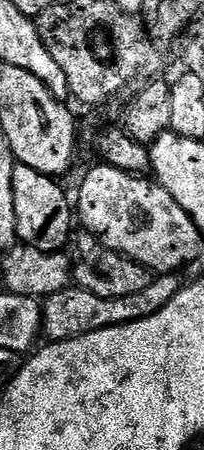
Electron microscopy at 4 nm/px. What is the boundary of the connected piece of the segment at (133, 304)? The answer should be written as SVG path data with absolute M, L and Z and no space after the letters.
M179 274L156 275L138 293L130 293L130 297L98 297L98 293L90 293L86 289L75 285L69 285L63 291L49 295L43 300L42 310L44 321L42 335L45 340L61 343L74 337L82 337L86 333L94 333L98 329L126 325L134 321L142 321L158 309L162 309L177 295L182 286Z

